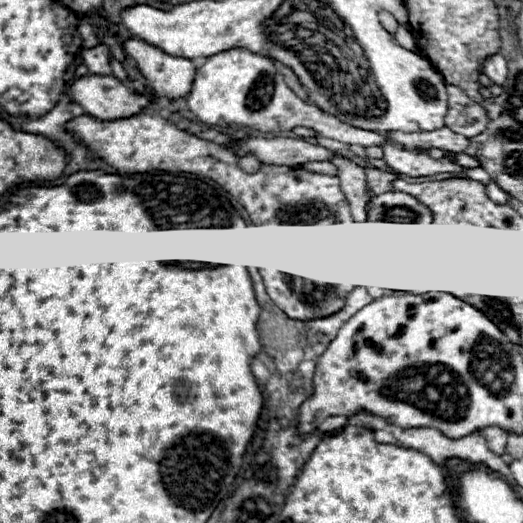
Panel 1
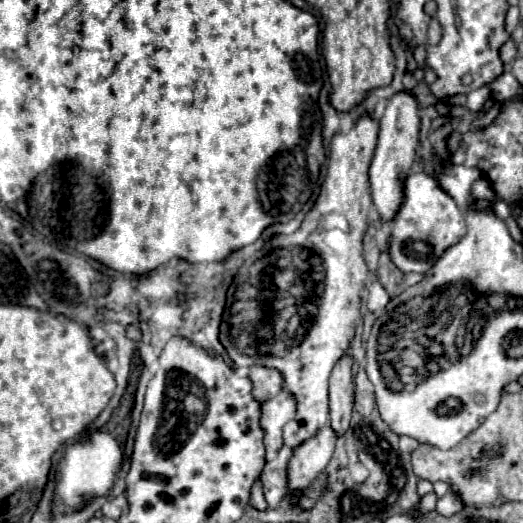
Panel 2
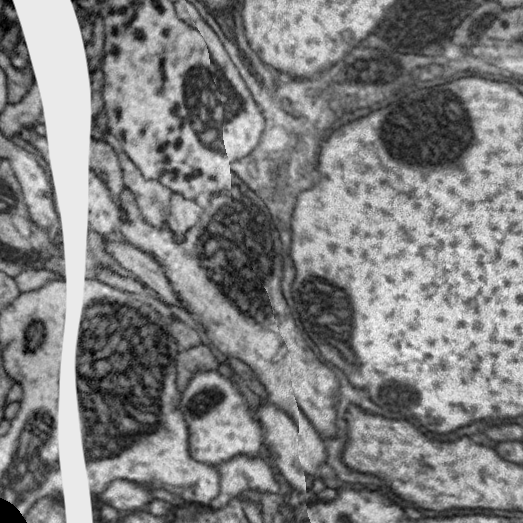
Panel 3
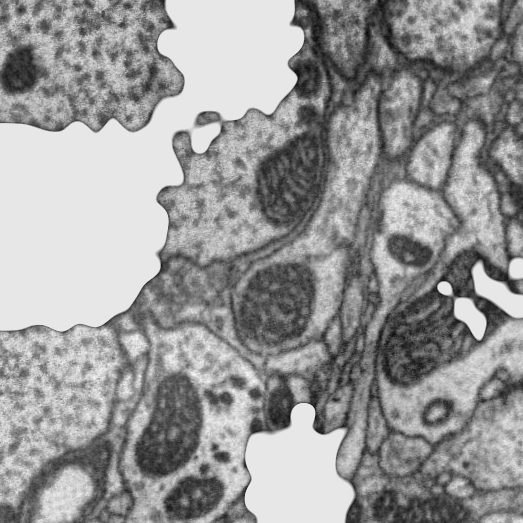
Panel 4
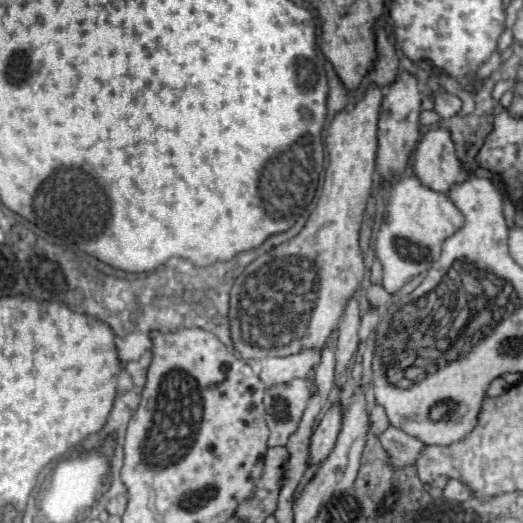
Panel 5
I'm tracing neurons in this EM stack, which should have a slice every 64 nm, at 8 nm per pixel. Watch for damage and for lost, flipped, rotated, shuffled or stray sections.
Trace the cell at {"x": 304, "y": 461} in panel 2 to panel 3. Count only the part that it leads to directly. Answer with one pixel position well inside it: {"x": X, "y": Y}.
{"x": 99, "y": 215}

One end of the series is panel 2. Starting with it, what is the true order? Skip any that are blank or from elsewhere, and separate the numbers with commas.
2, 3, 5, 4, 1

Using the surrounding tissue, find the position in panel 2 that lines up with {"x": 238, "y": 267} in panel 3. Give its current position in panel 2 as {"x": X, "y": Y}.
{"x": 286, "y": 304}

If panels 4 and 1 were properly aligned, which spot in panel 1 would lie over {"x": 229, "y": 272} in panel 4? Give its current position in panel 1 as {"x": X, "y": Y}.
{"x": 270, "y": 317}

